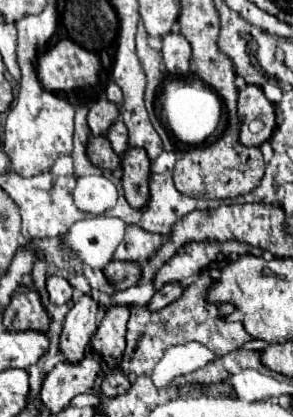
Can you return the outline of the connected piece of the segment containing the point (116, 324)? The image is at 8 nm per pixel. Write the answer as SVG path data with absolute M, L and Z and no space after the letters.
M111 306L91 338L91 348L101 354L105 370L115 368L125 350L127 318L129 306Z

